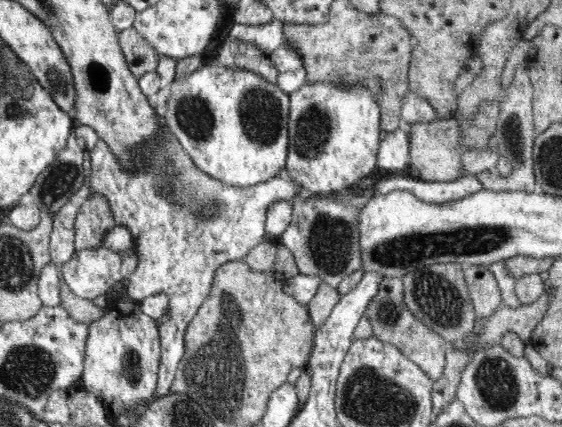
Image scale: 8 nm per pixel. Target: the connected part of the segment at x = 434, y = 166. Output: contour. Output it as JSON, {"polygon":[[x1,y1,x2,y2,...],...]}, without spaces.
{"polygon":[[449,116,447,119,435,120,432,123,411,124,409,126,402,127,407,128,409,133,409,156,410,166,415,170,418,170,418,177,423,181,429,182,455,182,466,176,461,175,461,158,462,154,459,153,461,148,461,140,463,140,463,133,461,133,461,127,459,127,459,121,454,116]]}

